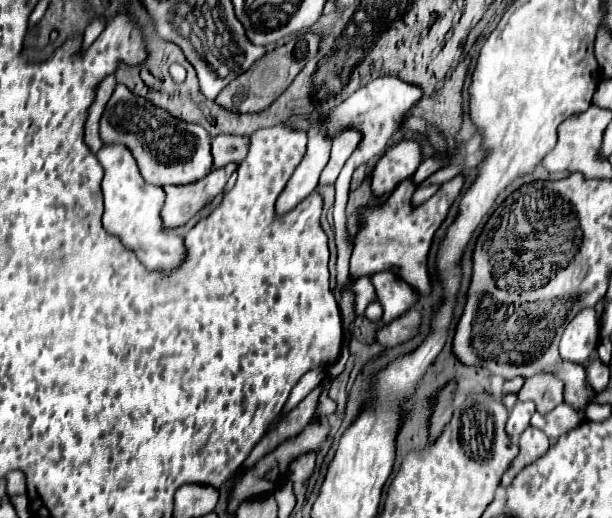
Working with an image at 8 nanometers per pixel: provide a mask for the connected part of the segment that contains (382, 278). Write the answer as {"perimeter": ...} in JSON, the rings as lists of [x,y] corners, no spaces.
{"perimeter":[[[381,271],[371,275],[371,283],[375,287],[377,301],[383,307],[383,321],[391,321],[391,317],[399,317],[399,313],[407,311],[415,303],[413,289],[393,271]]]}

